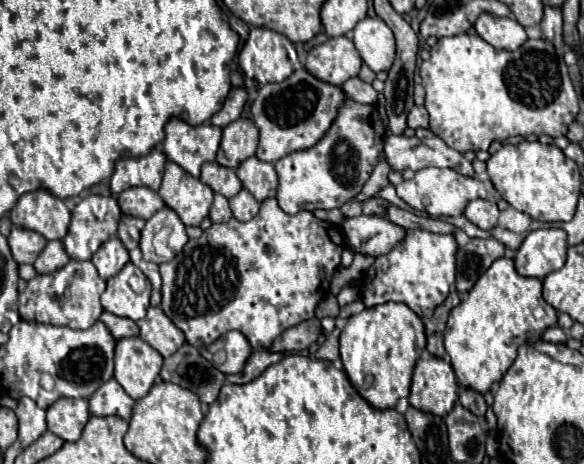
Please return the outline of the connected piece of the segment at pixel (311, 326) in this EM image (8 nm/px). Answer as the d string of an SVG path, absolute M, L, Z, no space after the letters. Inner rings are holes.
M312 318L308 322L300 322L300 326L292 326L292 330L284 330L280 338L272 344L270 350L274 352L300 352L306 350L312 342L318 340L322 334L322 326L318 318Z

